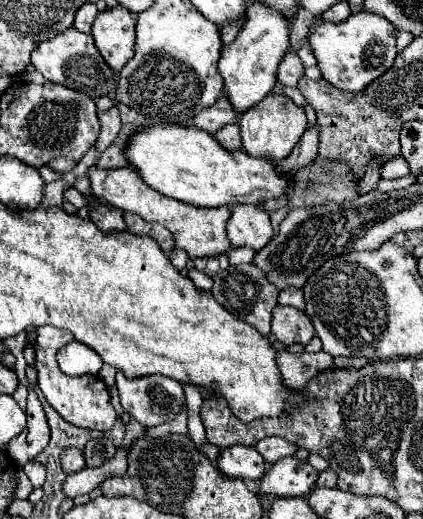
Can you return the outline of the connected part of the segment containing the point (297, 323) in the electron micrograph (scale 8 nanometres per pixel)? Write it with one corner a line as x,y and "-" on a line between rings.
278,305
272,311
272,335
284,345
308,345
316,331
304,311
288,305

